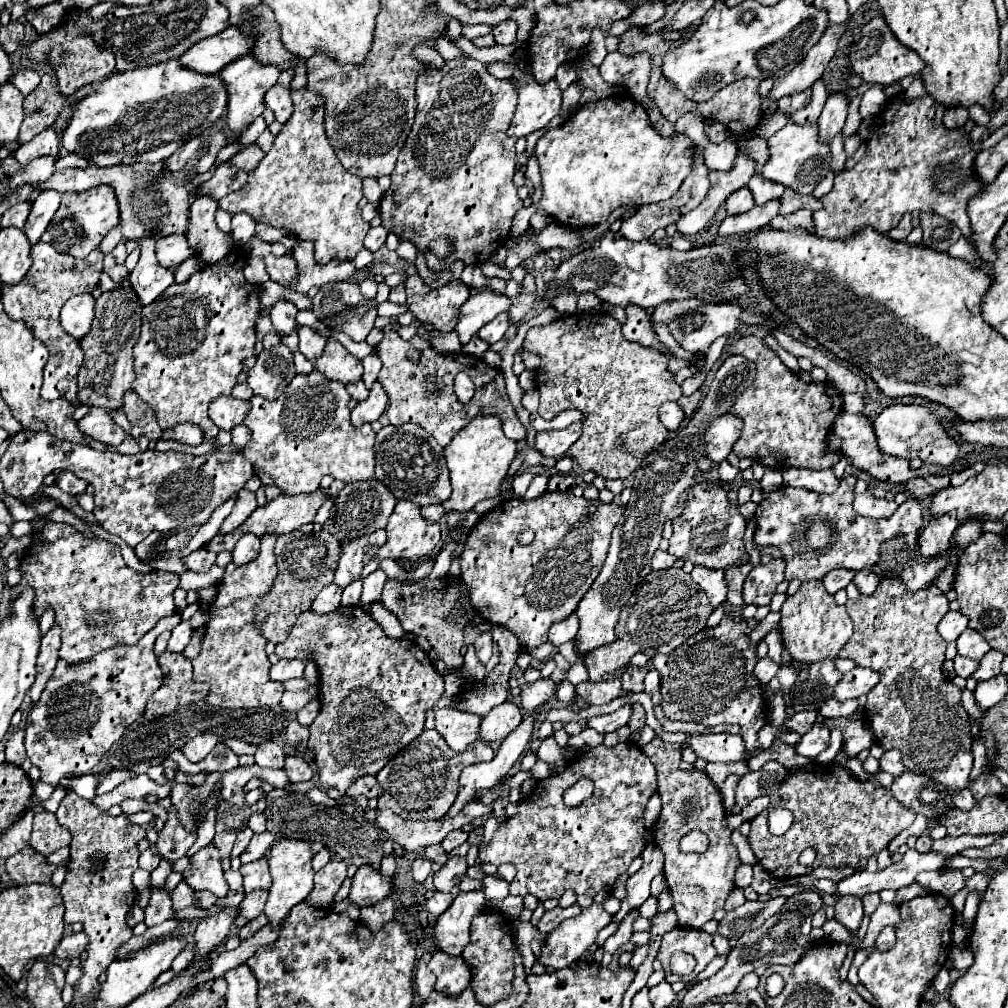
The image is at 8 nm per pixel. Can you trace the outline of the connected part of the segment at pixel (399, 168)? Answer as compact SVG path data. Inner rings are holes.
M453 59L447 61L443 69L419 75L417 103L411 135L399 153L395 171L391 173L393 183L379 203L381 225L389 233L395 233L399 241L411 241L419 251L426 251L427 266L432 271L445 270L454 261L481 265L491 259L489 255L505 245L511 221L523 207L517 187L513 185L517 163L515 139L507 137L507 127L517 105L515 83L491 77L481 61ZM441 235L449 235L455 241L455 253L445 259L437 259L429 249L431 241Z

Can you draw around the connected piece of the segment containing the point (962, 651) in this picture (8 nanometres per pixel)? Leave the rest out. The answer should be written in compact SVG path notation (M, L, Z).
M967 629L963 631L963 635L957 639L957 651L959 655L963 657L969 657L969 659L975 659L979 661L985 653L991 651L989 643L985 641L985 637L973 629Z

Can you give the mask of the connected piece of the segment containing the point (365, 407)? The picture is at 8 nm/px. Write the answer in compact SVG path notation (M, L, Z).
M375 383L373 389L371 389L371 393L369 393L369 397L363 399L363 401L359 401L355 405L355 409L351 411L351 423L357 425L357 427L361 427L365 423L377 421L381 417L383 409L385 409L385 405L387 405L387 393L381 387L381 383Z

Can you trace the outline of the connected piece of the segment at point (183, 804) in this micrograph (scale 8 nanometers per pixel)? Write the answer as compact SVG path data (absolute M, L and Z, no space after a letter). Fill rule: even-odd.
M213 773L207 777L203 785L193 783L173 783L171 787L171 803L177 809L177 819L189 827L189 831L197 831L209 809L215 809L221 801L221 791L213 791L215 785L221 783L221 775Z

